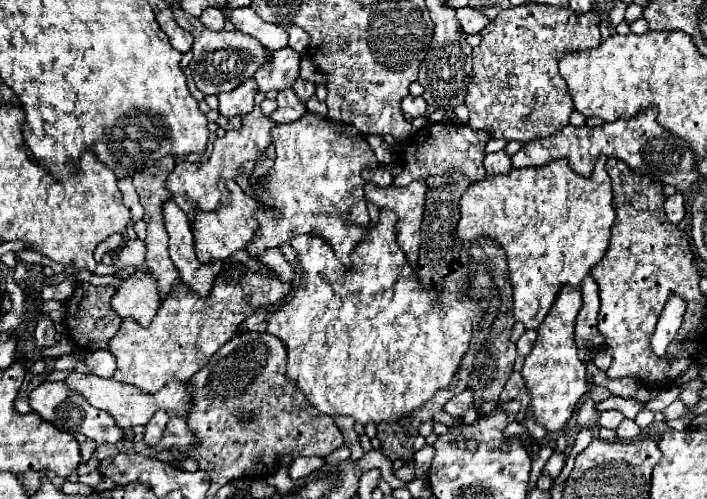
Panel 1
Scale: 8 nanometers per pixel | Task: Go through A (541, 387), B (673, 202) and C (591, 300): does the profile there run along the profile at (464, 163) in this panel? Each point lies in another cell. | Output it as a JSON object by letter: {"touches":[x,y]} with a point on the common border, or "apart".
{"A":"apart","B":"apart","C":"apart"}

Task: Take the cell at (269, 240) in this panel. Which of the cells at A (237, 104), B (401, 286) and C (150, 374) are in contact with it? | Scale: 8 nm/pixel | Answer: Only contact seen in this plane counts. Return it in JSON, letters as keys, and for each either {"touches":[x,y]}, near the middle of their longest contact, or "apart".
{"A":"apart","B":{"touches":[332,247]},"C":{"touches":[251,253]}}

